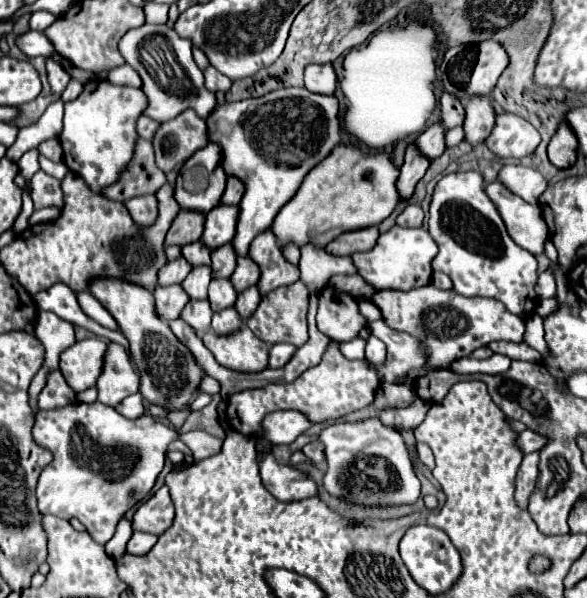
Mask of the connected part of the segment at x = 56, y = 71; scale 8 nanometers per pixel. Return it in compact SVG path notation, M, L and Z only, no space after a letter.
M46 59L46 71L48 71L48 83L52 87L52 91L56 95L60 95L64 91L64 87L70 81L70 75L64 71L64 67L60 63L56 63L54 59Z

